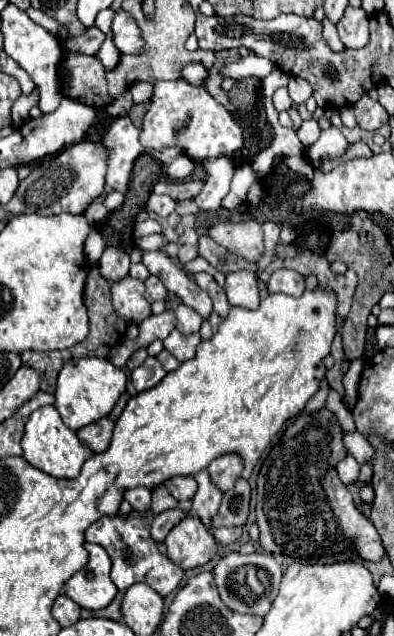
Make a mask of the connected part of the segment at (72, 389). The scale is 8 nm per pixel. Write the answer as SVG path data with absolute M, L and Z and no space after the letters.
M99 357L71 359L59 371L59 381L57 381L57 391L55 391L55 409L59 411L63 423L77 431L109 415L117 399L125 391L125 385L127 385L125 373L107 359L99 359Z

